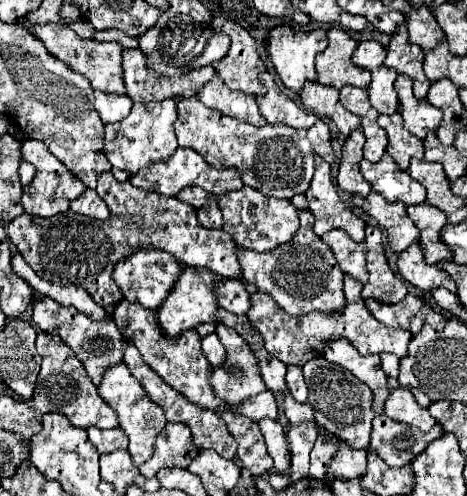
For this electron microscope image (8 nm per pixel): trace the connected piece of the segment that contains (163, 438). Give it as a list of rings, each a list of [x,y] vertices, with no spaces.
[[[169,422],[157,436],[155,454],[139,470],[145,478],[155,478],[161,468],[187,468],[197,452],[191,442],[191,430],[185,424]]]

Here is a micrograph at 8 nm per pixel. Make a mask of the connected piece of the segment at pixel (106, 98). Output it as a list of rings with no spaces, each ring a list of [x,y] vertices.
[[[95,90],[95,110],[99,112],[99,118],[103,120],[103,124],[121,122],[131,112],[131,106],[133,106],[133,102],[125,94],[113,96],[113,94]]]

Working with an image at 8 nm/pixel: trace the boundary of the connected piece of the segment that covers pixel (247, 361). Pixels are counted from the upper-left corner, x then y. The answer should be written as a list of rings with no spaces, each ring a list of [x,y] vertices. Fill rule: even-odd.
[[[217,324],[217,336],[221,338],[227,360],[223,368],[215,368],[211,376],[211,388],[213,392],[225,400],[227,404],[237,404],[253,394],[259,394],[265,388],[261,380],[261,370],[257,364],[257,358],[253,356],[253,350],[249,344],[231,328],[225,328],[225,324]]]

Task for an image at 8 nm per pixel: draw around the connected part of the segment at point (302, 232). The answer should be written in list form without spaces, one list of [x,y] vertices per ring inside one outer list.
[[[299,210],[299,230],[289,244],[281,244],[281,248],[261,254],[237,248],[245,280],[255,284],[257,290],[271,294],[273,300],[293,316],[301,316],[311,310],[341,310],[345,306],[343,272],[337,268],[337,260],[329,246],[313,232],[313,222],[315,220],[309,210]]]

